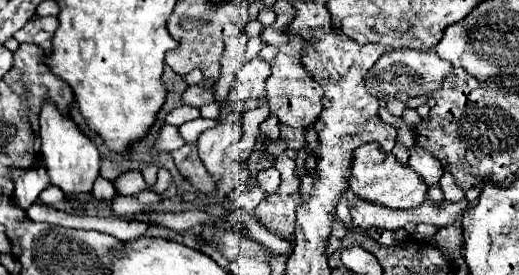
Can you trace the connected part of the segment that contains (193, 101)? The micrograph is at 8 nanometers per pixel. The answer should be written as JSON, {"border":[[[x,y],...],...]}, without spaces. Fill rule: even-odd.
{"border":[[[208,83],[190,85],[190,87],[182,93],[182,105],[202,107],[202,105],[206,105],[206,103],[212,103],[212,101],[214,101],[214,91],[216,91],[216,83],[212,83],[212,87],[208,87]]]}

